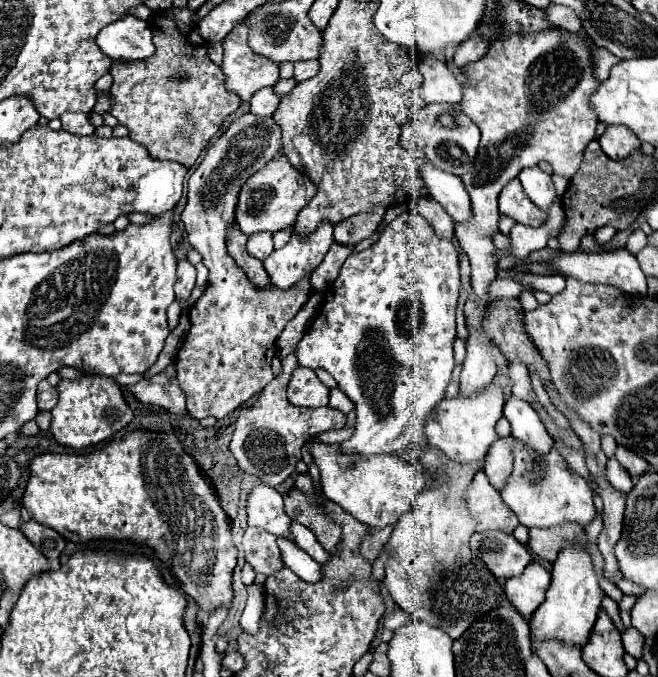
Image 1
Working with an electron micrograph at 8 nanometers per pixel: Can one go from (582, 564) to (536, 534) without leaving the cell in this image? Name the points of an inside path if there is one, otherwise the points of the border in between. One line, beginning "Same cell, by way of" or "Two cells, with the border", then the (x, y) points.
Two cells, with the border (553, 563), (557, 560), (558, 554), (564, 548), (567, 548), (569, 545), (575, 543), (576, 538), (584, 531)

